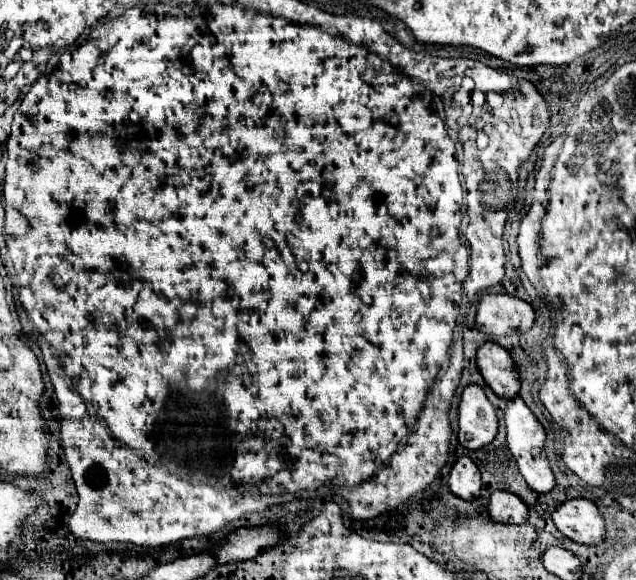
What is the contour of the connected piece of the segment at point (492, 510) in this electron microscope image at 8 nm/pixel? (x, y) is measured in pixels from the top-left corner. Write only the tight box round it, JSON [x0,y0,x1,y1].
[488,491,528,523]

